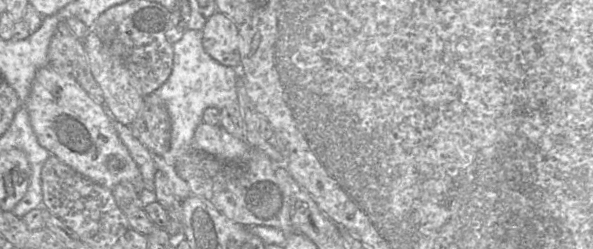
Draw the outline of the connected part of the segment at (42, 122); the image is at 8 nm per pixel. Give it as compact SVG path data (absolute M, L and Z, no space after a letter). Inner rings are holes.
M46 65L37 71L23 107L28 112L38 142L51 155L109 189L122 181L130 182L137 192L145 189L139 167L121 141L102 105L98 104L74 78Z

